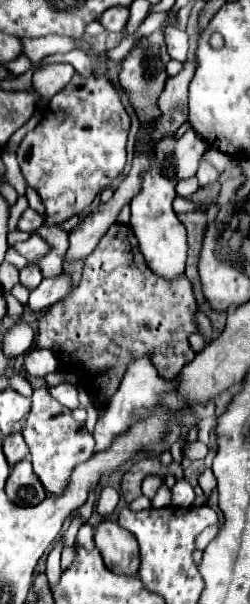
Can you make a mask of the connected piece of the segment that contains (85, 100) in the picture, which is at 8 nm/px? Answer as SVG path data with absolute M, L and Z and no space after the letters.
M75 74L73 80L59 94L51 98L47 108L43 110L41 122L23 138L23 142L17 148L17 160L21 172L27 184L35 188L43 200L45 206L43 226L59 226L73 214L81 214L95 200L95 196L101 194L123 172L129 126L131 120L119 100L119 92L105 76L83 78Z

